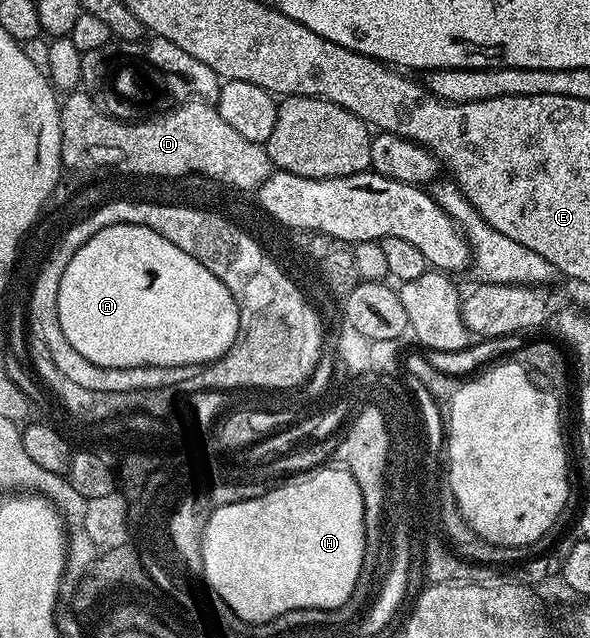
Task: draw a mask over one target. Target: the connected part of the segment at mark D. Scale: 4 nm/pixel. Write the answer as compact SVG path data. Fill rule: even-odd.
M70 92L61 99L60 102L60 118L63 120L63 133L65 135L65 157L66 162L69 162L70 166L76 167L92 167L102 166L105 163L109 163L109 166L118 165L123 168L129 168L134 171L158 171L158 173L178 173L179 171L185 171L188 173L201 174L203 170L206 170L206 176L227 178L227 180L234 180L238 182L239 186L252 186L258 182L259 178L264 178L267 170L266 158L268 152L266 151L265 145L261 142L253 142L252 140L244 140L244 136L240 136L240 132L234 131L226 121L220 117L220 112L209 102L203 102L201 100L191 100L182 103L181 106L175 106L173 110L163 113L161 116L151 117L149 120L136 120L128 121L126 125L119 126L115 125L114 122L106 122L106 118L102 118L98 111L93 108L94 101L90 99L89 94L85 92Z

